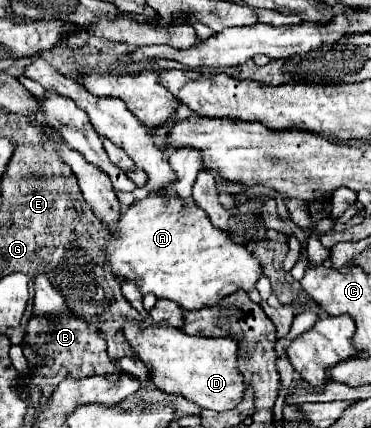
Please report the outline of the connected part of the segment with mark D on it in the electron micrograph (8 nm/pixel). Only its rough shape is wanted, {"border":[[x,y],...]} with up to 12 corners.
{"border":[[125,326],[151,382],[201,408],[245,396],[235,338]]}

